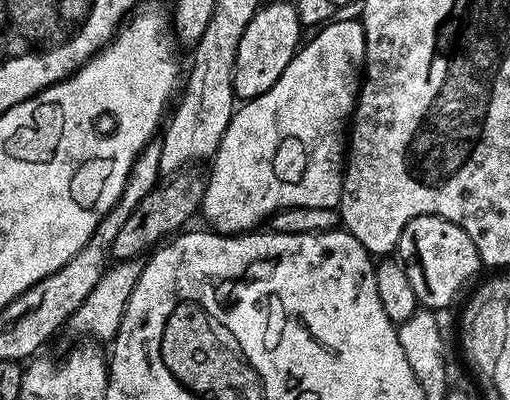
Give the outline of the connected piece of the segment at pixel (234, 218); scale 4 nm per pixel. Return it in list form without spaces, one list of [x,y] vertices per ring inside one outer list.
[[[332,19],[322,25],[319,32],[311,41],[304,43],[296,52],[295,57],[285,66],[285,74],[273,82],[265,94],[257,98],[240,103],[235,109],[233,118],[229,122],[229,130],[225,130],[225,138],[221,138],[221,146],[215,151],[213,159],[210,161],[211,177],[208,175],[205,180],[203,190],[203,203],[201,205],[201,216],[208,220],[210,227],[216,232],[224,234],[242,234],[258,229],[274,212],[279,212],[283,208],[293,206],[325,206],[326,208],[338,209],[341,198],[341,186],[343,185],[343,170],[345,167],[345,153],[349,147],[349,121],[355,111],[355,101],[359,95],[361,87],[361,77],[367,63],[367,51],[365,50],[365,34],[363,25],[358,19],[339,20]]]

